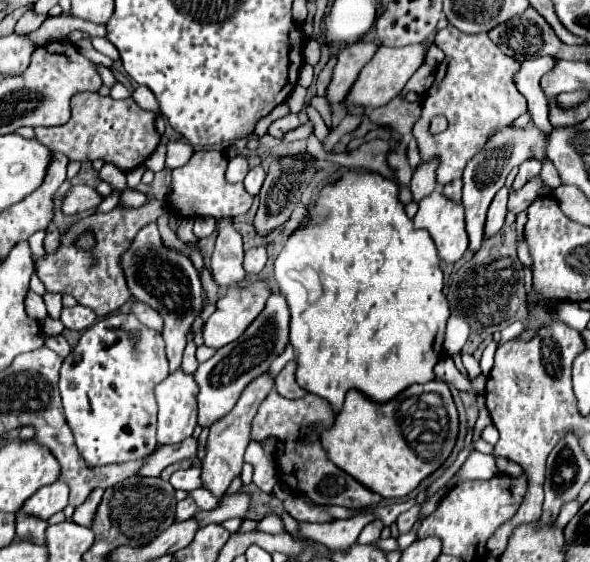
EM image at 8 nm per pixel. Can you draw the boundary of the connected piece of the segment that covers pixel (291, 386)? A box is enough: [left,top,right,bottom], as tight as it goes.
[275,361,305,399]

